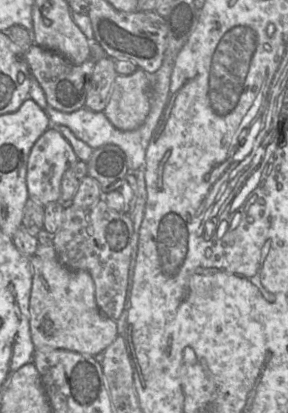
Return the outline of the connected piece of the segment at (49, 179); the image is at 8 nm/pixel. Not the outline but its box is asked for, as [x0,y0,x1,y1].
[26,126,78,206]

